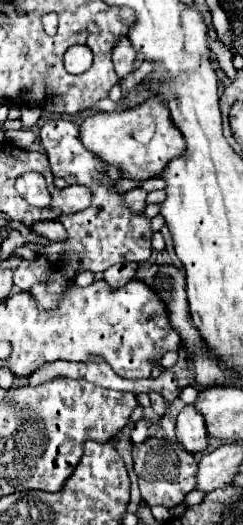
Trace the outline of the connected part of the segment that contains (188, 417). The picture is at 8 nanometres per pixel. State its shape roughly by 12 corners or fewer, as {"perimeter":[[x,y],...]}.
{"perimeter":[[187,404],[177,416],[177,440],[187,452],[207,448],[203,414]]}

